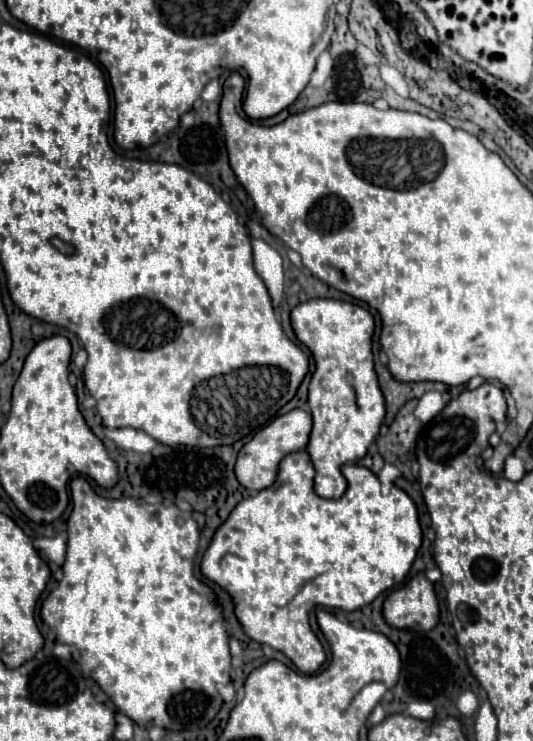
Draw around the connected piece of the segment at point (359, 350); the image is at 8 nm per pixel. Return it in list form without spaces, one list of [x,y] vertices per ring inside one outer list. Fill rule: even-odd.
[[[311,299],[291,313],[297,339],[307,345],[315,359],[315,373],[309,385],[309,407],[313,431],[307,451],[315,465],[315,493],[325,499],[339,499],[347,491],[341,465],[367,455],[385,419],[385,397],[373,363],[375,317],[353,303],[335,299]]]

